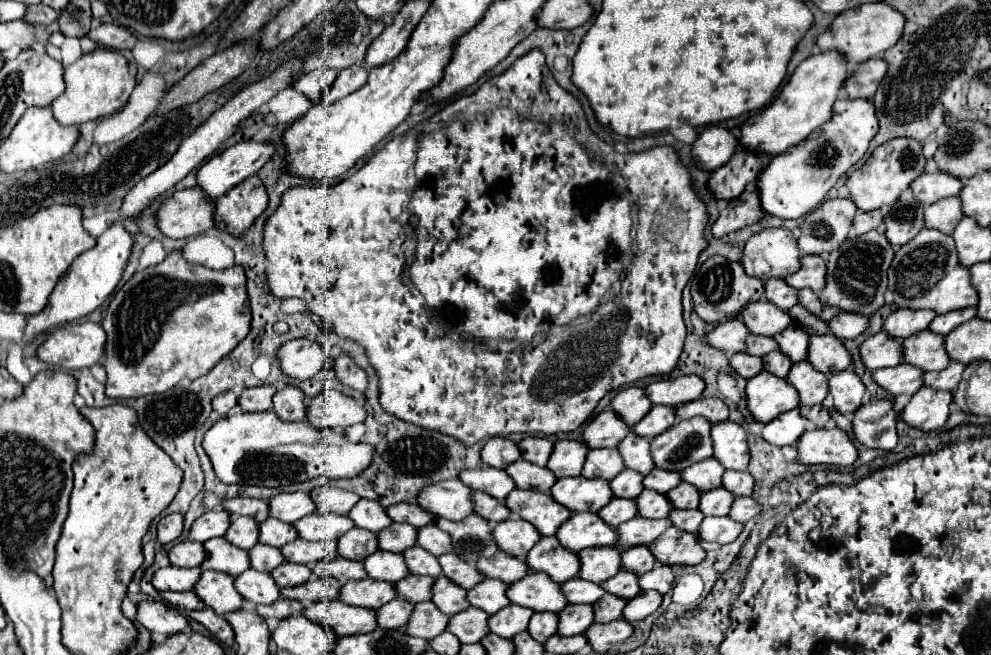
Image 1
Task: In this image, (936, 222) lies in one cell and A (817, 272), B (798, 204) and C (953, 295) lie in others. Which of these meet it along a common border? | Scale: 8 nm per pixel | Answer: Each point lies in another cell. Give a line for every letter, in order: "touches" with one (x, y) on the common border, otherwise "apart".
A: apart
B: apart
C: touches (937, 230)

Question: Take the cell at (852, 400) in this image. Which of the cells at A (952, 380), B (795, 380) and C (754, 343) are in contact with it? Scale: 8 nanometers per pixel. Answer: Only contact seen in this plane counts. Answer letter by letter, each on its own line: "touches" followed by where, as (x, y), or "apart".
A: apart
B: touches (827, 384)
C: apart

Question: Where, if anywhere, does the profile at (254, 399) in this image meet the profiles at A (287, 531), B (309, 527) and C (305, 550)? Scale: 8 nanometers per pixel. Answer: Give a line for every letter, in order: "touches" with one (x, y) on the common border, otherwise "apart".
A: apart
B: apart
C: apart

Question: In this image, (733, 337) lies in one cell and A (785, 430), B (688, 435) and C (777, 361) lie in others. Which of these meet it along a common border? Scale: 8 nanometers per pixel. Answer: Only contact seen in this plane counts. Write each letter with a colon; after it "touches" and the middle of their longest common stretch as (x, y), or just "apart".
A: apart
B: apart
C: apart

